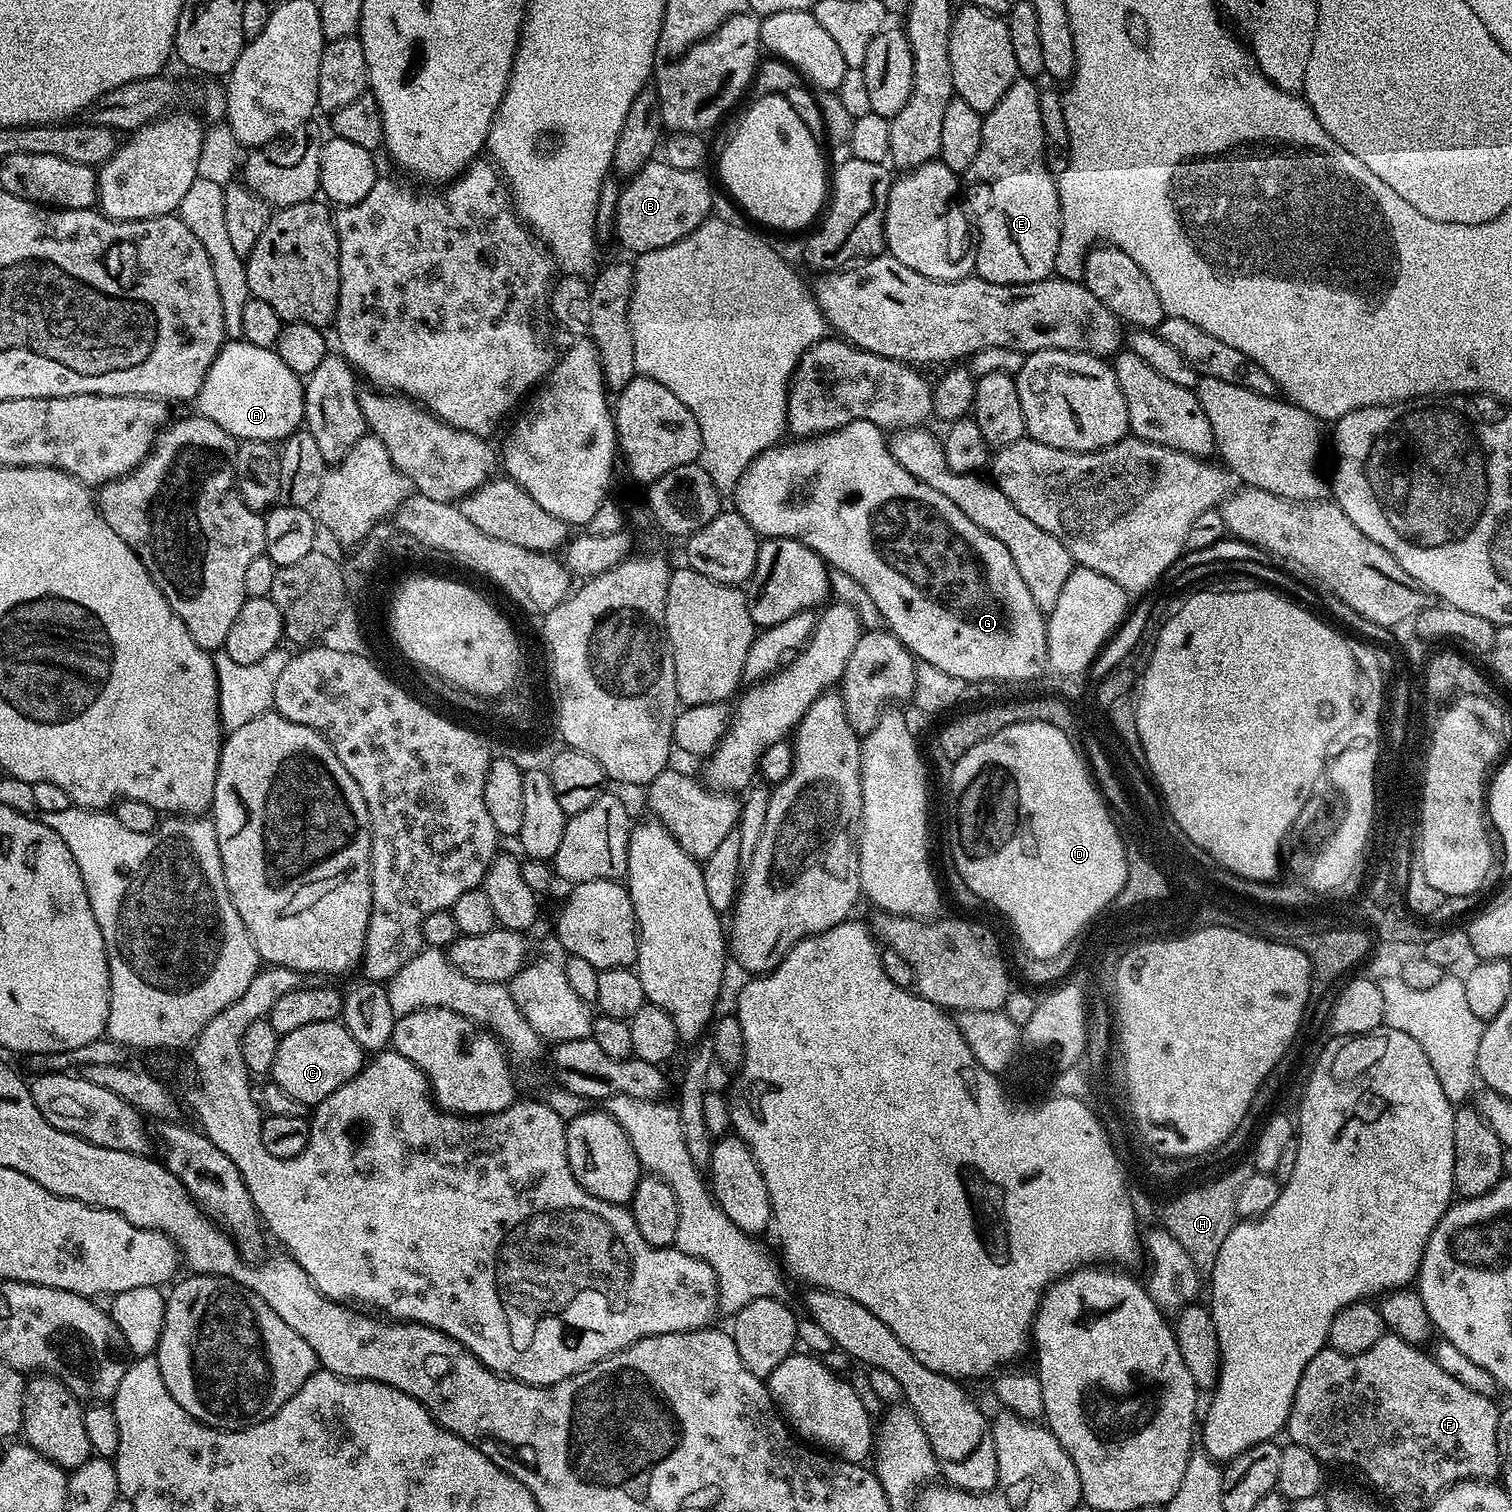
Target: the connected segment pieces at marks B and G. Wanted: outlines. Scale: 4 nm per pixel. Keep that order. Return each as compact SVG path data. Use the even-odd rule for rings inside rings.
M663 159L644 165L623 185L616 207L615 239L632 254L662 250L686 238L713 215L712 184L700 170L678 170Z
M855 420L839 428L836 432L825 432L822 436L811 438L800 438L796 444L781 443L774 448L767 448L762 454L758 454L742 474L742 478L736 484L734 495L736 495L735 511L750 522L750 526L757 534L764 538L781 536L791 540L800 540L807 548L814 550L824 559L825 564L833 566L846 574L850 574L859 585L870 594L881 616L884 619L887 631L899 638L901 642L911 650L917 661L924 661L936 666L938 670L946 674L964 679L967 682L973 680L1032 680L1035 676L1046 672L1048 663L1048 626L1045 613L1034 602L1026 582L1022 582L1022 574L1018 574L1018 566L1014 566L1014 558L1010 558L1010 550L998 542L986 530L982 530L946 494L938 494L926 482L918 482L914 474L910 474L892 456L889 441L886 439L885 429L879 428L869 420Z

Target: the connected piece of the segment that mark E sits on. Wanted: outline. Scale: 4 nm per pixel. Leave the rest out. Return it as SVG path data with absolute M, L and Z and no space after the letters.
M1017 75L1016 81L1002 94L998 106L994 106L990 111L983 113L984 125L982 126L982 146L978 150L978 155L974 162L969 166L966 176L967 179L981 180L988 184L988 192L992 195L992 205L984 212L980 224L978 220L978 239L976 240L976 270L975 275L982 277L986 282L995 284L1029 284L1039 280L1049 279L1053 275L1056 266L1056 255L1060 245L1060 189L1057 177L1053 176L1052 171L1046 166L1044 161L1044 131L1042 130L1042 106L1040 105L1041 89L1036 88L1035 79Z

